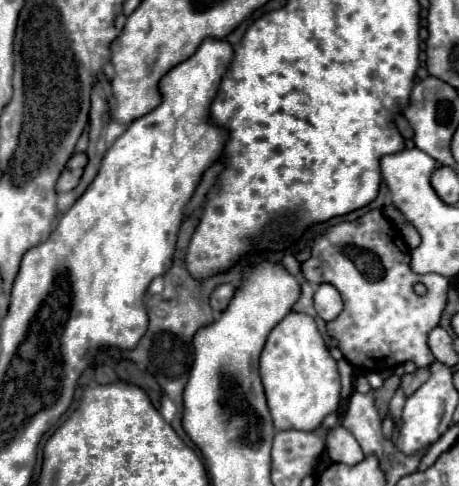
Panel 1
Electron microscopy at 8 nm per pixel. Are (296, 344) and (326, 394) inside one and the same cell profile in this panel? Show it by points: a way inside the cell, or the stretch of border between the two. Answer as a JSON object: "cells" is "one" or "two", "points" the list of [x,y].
{"cells":"one","points":[[307,360],[319,383]]}

